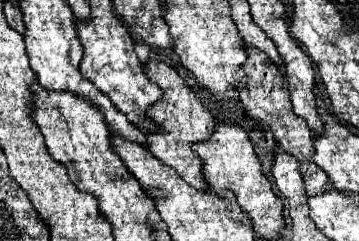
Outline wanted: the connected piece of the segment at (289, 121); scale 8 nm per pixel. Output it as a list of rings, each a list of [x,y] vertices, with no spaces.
[[[244,43],[244,51],[248,55],[246,63],[242,65],[246,77],[242,81],[236,83],[236,89],[240,93],[240,101],[244,105],[244,109],[248,111],[248,115],[260,123],[268,123],[270,121],[270,129],[276,137],[276,143],[280,147],[284,147],[288,153],[292,153],[298,161],[300,161],[300,173],[304,177],[306,183],[306,193],[308,195],[318,195],[324,193],[330,187],[328,177],[324,175],[324,171],[320,167],[316,167],[316,163],[312,163],[312,131],[308,129],[308,125],[304,123],[302,117],[298,117],[290,105],[288,99],[288,91],[286,91],[286,83],[284,77],[280,75],[278,67],[268,59],[266,53],[258,51],[252,45]]]

